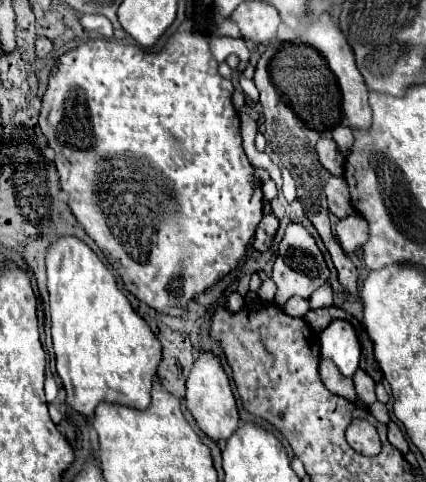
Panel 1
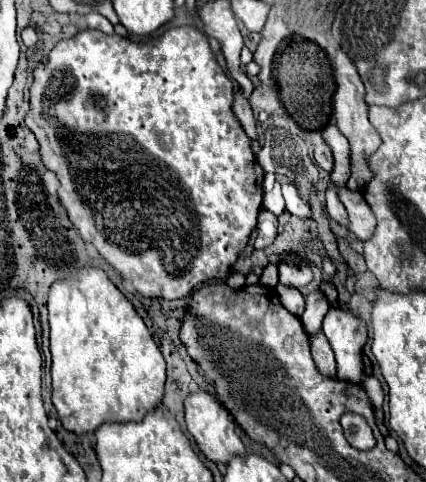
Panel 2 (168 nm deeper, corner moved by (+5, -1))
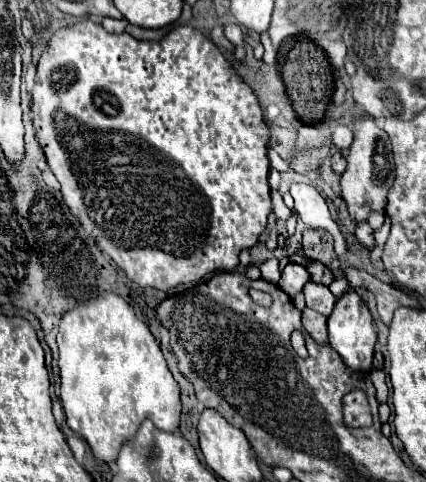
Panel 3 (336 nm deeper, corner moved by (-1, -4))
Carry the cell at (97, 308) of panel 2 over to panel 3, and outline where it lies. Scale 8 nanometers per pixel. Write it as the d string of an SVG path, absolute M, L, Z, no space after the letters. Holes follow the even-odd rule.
M102 293L100 297L72 307L64 313L58 331L58 351L60 351L60 399L66 413L68 427L78 433L90 445L92 453L110 463L116 459L124 441L132 439L142 425L150 419L162 431L174 431L180 423L180 391L172 373L166 367L164 355L150 333L148 325L140 321L128 301L116 293Z

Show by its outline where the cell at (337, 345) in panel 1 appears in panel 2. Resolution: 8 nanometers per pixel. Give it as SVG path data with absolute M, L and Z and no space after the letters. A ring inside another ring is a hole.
M332 306L324 316L322 330L336 354L336 376L340 380L360 382L364 374L362 348L368 340L368 326L348 308Z

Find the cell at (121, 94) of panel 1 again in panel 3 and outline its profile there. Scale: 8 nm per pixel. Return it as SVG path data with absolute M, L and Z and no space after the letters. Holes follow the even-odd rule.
M90 19L56 31L38 61L36 85L32 91L32 121L36 127L36 137L48 157L48 165L60 181L64 203L82 223L88 237L92 237L96 245L106 255L110 255L114 263L140 287L170 291L178 285L200 283L206 275L212 273L234 271L238 267L240 251L254 247L260 233L266 229L266 221L272 211L268 185L270 161L266 157L270 131L264 123L262 109L254 91L240 79L240 75L232 69L220 49L190 25L180 25L168 31L160 41L136 41L128 33L114 35L104 31L102 25L92 23Z

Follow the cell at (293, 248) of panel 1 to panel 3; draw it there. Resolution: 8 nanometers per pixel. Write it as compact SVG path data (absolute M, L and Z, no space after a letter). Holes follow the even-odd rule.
M288 263L282 271L282 279L278 281L278 287L288 293L290 297L294 297L296 293L302 291L302 287L306 285L306 281L310 281L310 273L296 263Z

